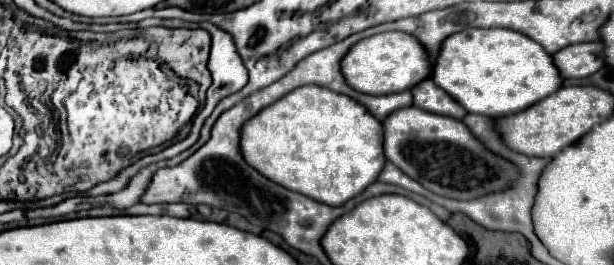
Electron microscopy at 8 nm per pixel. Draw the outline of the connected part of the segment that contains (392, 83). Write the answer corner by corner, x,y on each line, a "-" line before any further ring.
383,32
357,42
341,60
347,84
365,94
393,94
411,90
431,76
431,62
425,46
407,32

